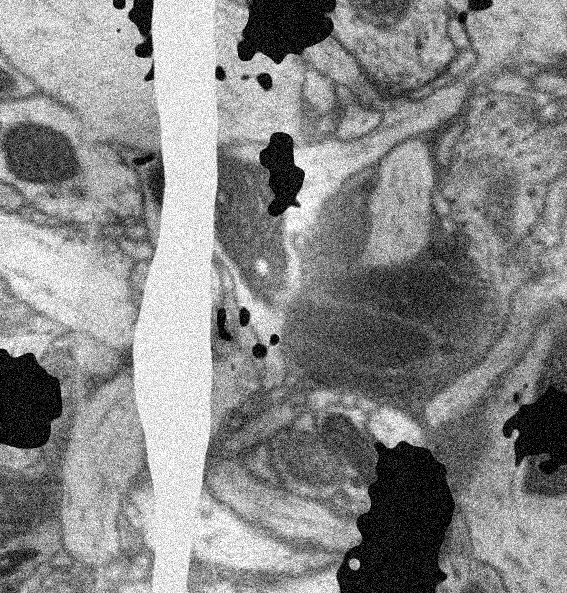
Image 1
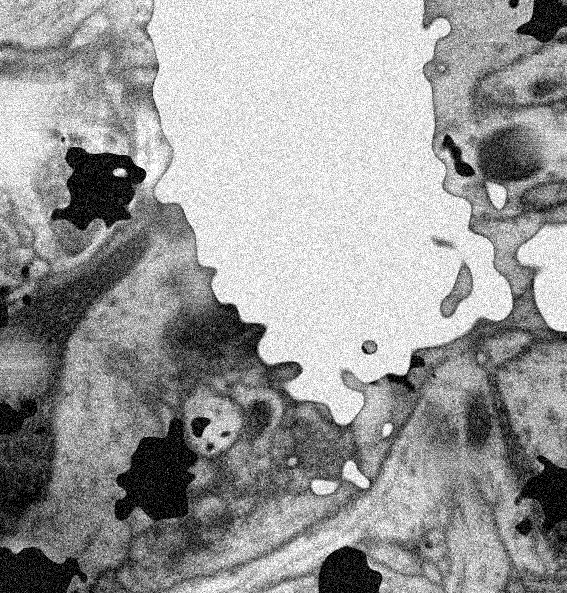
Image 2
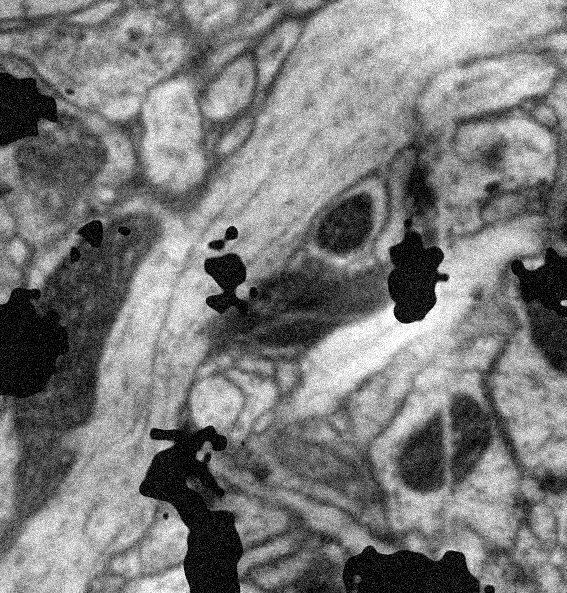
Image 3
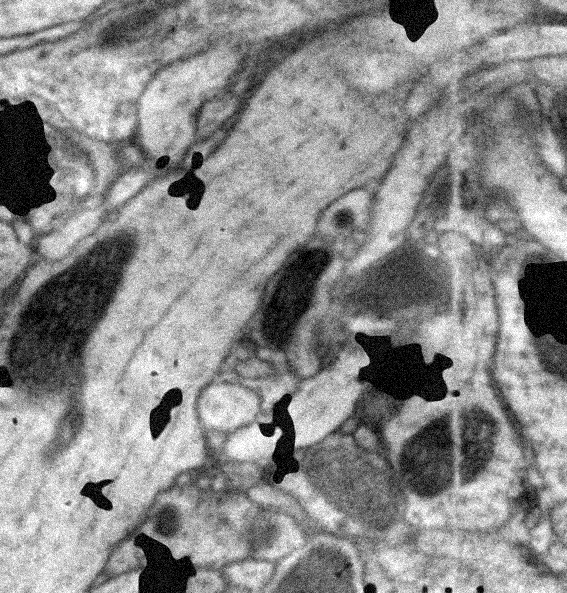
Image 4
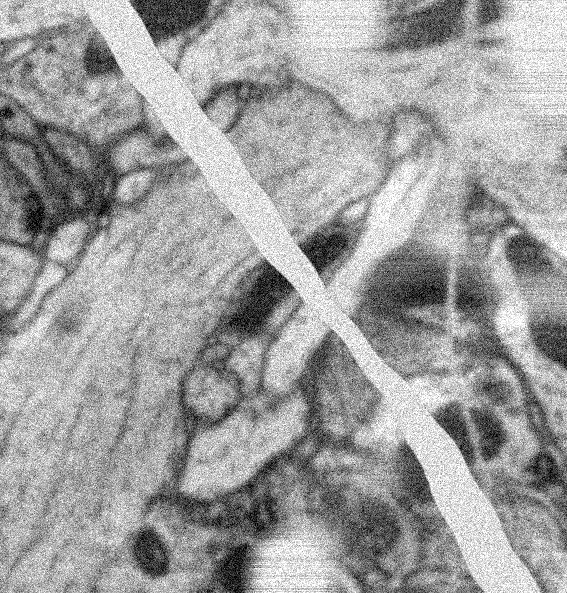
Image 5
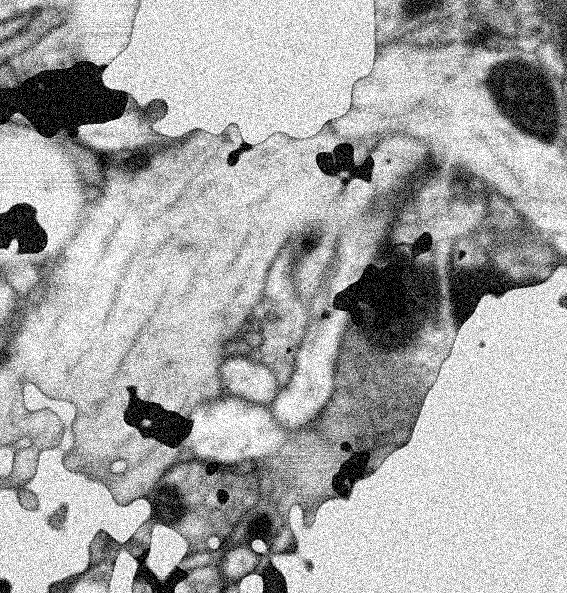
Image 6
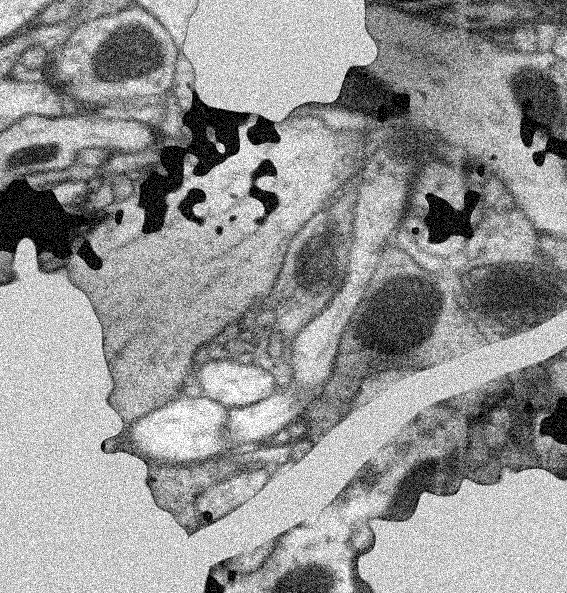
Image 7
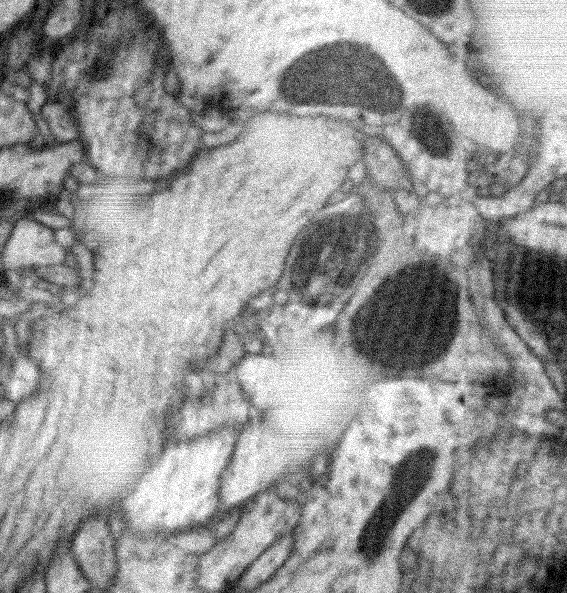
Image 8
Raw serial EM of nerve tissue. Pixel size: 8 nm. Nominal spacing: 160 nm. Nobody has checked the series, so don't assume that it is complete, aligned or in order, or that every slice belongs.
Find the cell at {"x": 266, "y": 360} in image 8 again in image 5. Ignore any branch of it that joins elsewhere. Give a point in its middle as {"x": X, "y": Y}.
{"x": 204, "y": 392}

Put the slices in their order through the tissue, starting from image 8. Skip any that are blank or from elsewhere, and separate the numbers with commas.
8, 7, 6, 5, 4, 3, 2, 1

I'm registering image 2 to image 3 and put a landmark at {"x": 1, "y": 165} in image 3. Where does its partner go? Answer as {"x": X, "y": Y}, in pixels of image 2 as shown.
{"x": 22, "y": 202}

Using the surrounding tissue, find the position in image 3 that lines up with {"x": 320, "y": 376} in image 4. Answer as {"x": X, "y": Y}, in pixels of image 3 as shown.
{"x": 301, "y": 370}

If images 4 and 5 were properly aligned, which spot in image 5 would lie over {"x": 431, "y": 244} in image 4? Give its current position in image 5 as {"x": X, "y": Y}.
{"x": 432, "y": 240}

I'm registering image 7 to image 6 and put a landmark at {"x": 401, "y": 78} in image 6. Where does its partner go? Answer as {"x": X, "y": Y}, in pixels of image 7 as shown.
{"x": 396, "y": 49}

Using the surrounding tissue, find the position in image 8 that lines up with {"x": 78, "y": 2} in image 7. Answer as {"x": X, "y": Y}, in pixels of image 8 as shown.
{"x": 62, "y": 12}

